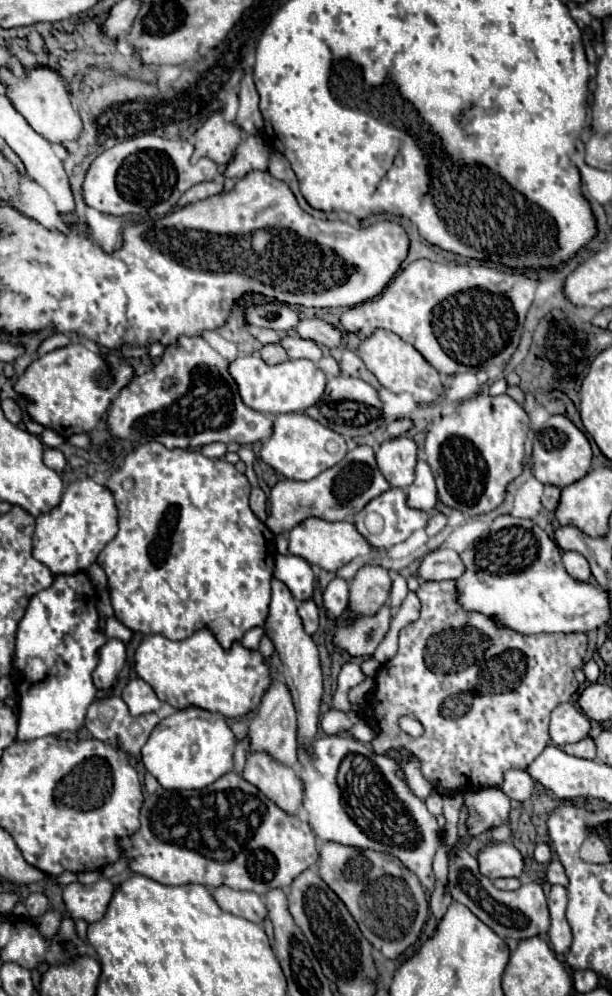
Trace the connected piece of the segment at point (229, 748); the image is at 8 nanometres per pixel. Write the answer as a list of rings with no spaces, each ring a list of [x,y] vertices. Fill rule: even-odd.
[[[189,707],[159,721],[143,745],[141,757],[145,769],[157,777],[163,789],[183,791],[207,787],[221,775],[229,773],[233,769],[233,749],[235,733],[223,715],[213,715],[209,711]]]

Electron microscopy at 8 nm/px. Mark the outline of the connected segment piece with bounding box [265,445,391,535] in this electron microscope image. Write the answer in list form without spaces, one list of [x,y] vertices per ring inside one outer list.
[[[357,445],[351,449],[335,467],[323,471],[315,479],[307,483],[297,483],[297,481],[279,481],[271,489],[271,515],[267,519],[267,527],[279,535],[285,531],[291,531],[295,525],[309,517],[319,517],[325,521],[347,521],[353,515],[357,515],[371,499],[379,497],[385,493],[391,485],[387,479],[381,475],[375,463],[375,453],[369,445]]]

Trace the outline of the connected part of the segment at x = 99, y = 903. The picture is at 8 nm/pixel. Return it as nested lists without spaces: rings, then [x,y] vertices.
[[[99,879],[93,885],[71,883],[63,889],[63,903],[71,919],[95,923],[101,915],[105,915],[109,895],[113,895],[113,883],[109,879]]]

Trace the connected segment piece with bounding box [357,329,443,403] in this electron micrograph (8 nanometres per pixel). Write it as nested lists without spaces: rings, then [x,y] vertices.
[[[375,329],[359,343],[357,349],[365,367],[377,377],[377,381],[385,389],[393,393],[411,393],[417,403],[431,403],[441,395],[443,383],[439,379],[439,373],[423,359],[423,355],[413,345],[405,343],[399,335],[393,335],[385,329]]]

